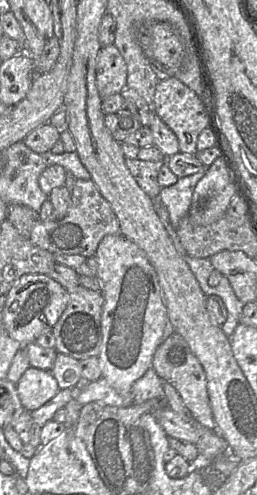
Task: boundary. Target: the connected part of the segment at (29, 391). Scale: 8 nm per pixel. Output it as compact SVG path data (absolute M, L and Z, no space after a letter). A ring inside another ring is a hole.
M29 367L16 384L23 408L31 412L39 409L58 392L56 379L48 370Z

